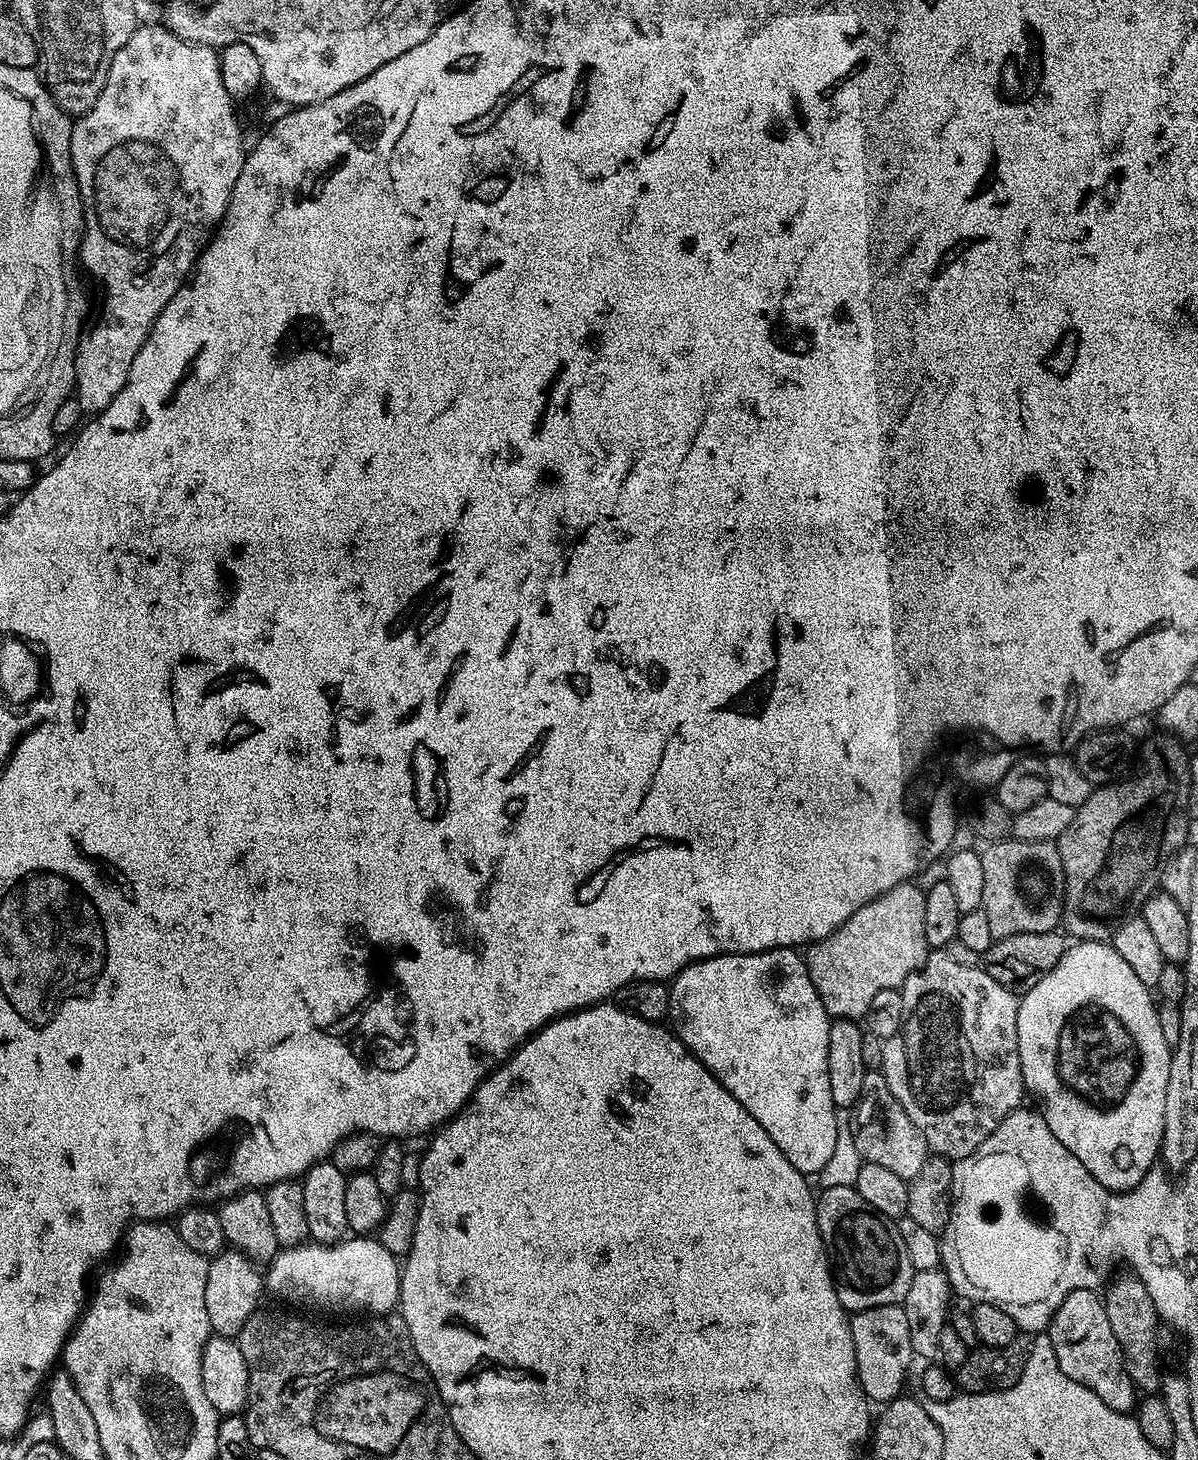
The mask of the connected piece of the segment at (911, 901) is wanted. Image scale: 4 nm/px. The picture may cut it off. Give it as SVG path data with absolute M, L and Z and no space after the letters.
M905 882L894 886L894 890L886 890L874 902L866 902L862 910L854 910L842 926L838 926L826 938L817 940L806 952L806 963L810 982L814 982L814 990L818 990L818 998L822 998L822 1006L826 1006L829 1017L841 1020L859 1021L866 1014L874 994L878 990L900 988L924 965L930 955L926 942L926 902L925 889L919 888L916 882Z

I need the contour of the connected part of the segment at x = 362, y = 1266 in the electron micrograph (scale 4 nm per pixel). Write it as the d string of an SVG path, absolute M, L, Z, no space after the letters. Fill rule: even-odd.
M345 1238L338 1244L317 1244L315 1242L305 1243L299 1248L286 1248L276 1254L275 1260L266 1268L266 1288L269 1293L277 1292L280 1296L289 1296L292 1300L329 1300L332 1304L337 1304L340 1308L361 1308L364 1314L388 1314L399 1305L400 1302L400 1274L402 1268L398 1263L397 1257L390 1254L390 1250L386 1250L386 1246L382 1246L379 1239L376 1238Z

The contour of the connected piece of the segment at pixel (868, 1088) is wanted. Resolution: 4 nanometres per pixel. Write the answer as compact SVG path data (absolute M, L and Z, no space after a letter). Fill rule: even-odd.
M883 1071L864 1073L864 1092L854 1109L856 1125L850 1128L850 1134L854 1138L854 1146L858 1146L858 1154L865 1164L882 1166L898 1174L898 1178L909 1181L922 1170L922 1162L926 1162L930 1155L930 1149L926 1138L910 1122L910 1114L902 1110L902 1102L890 1094L890 1086L886 1086L886 1078Z

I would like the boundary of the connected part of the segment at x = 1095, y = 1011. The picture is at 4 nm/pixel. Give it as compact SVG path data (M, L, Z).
M1085 940L1073 943L1062 954L1058 966L1050 970L1028 992L1019 997L1020 1009L1018 1010L1018 1046L1020 1047L1020 1061L1022 1062L1022 1074L1024 1075L1024 1087L1029 1093L1032 1092L1044 1103L1043 1118L1050 1126L1054 1138L1102 1182L1111 1192L1128 1192L1132 1188L1137 1188L1142 1182L1142 1178L1148 1172L1153 1171L1152 1164L1162 1152L1164 1142L1164 1119L1166 1118L1166 1082L1170 1079L1170 1058L1172 1048L1166 1042L1166 1037L1162 1034L1160 1025L1160 1013L1157 1001L1152 1001L1153 993L1142 982L1138 982L1138 974L1130 970L1129 964L1122 959L1122 954L1118 954L1111 943L1099 940Z

